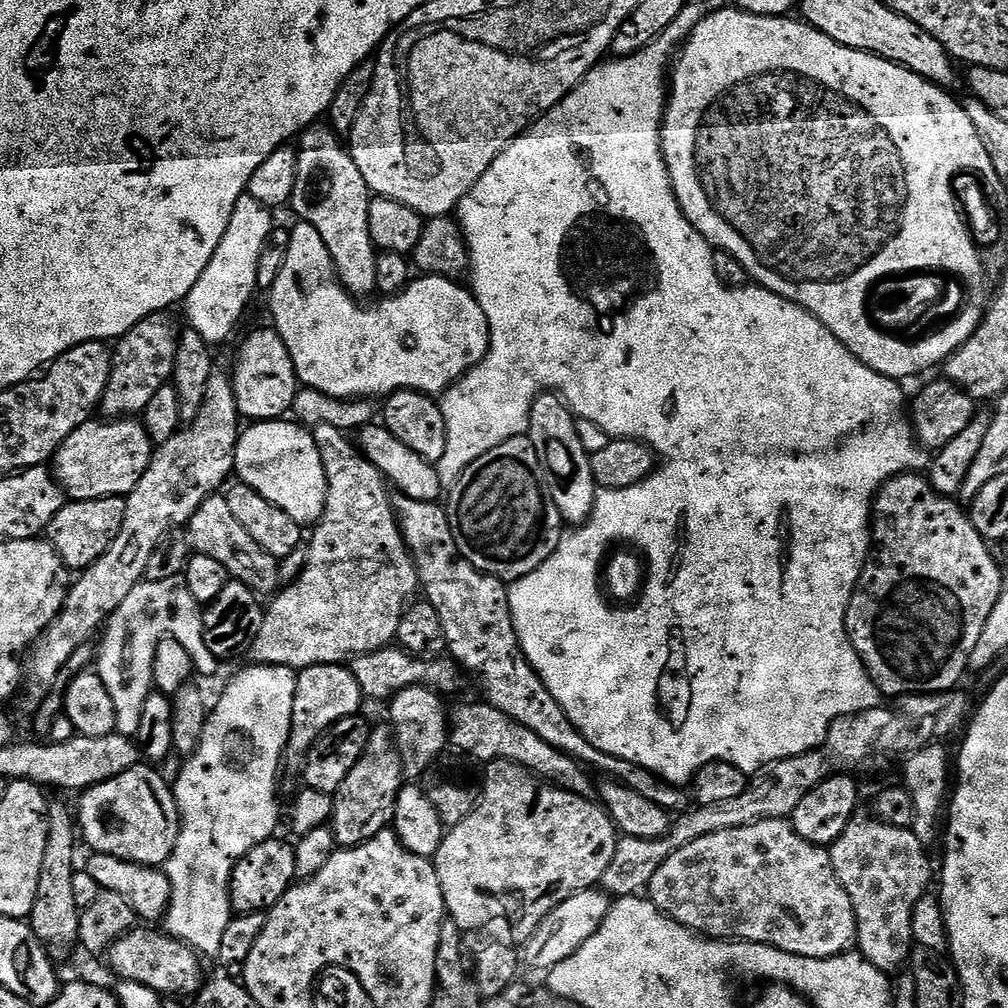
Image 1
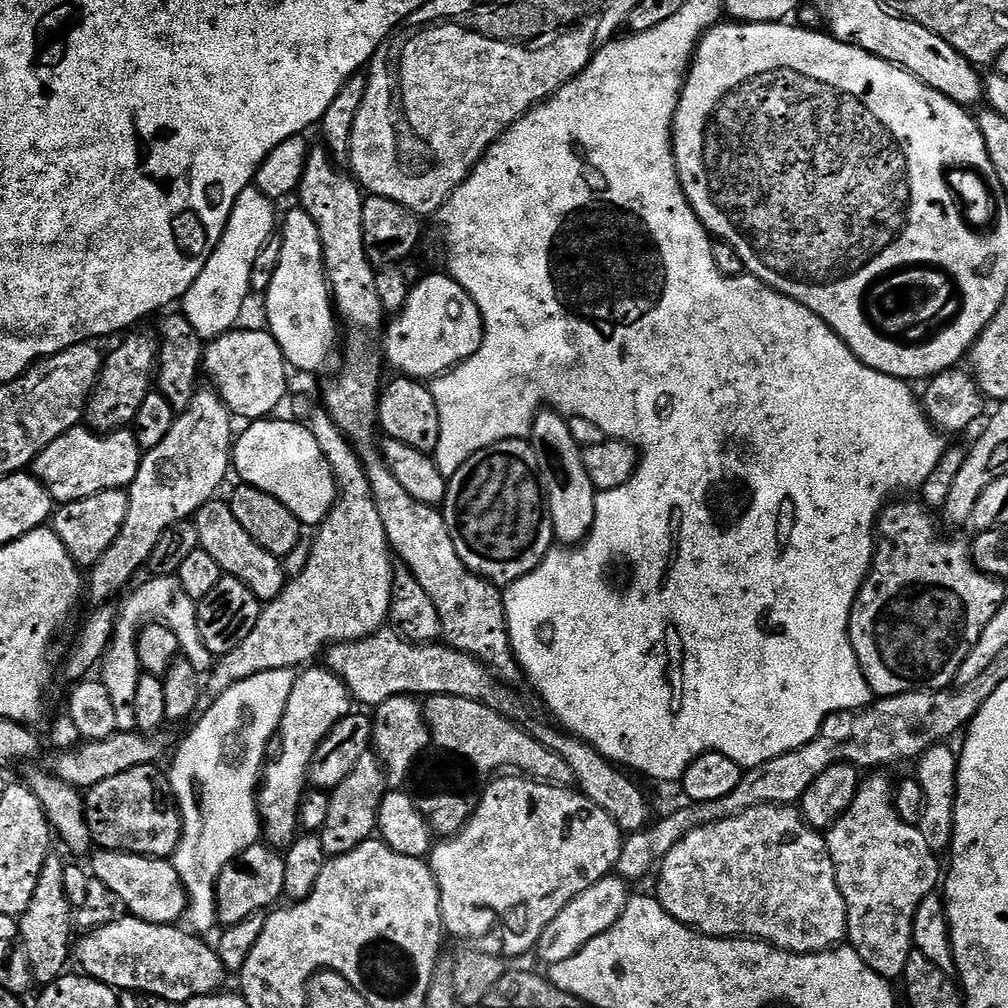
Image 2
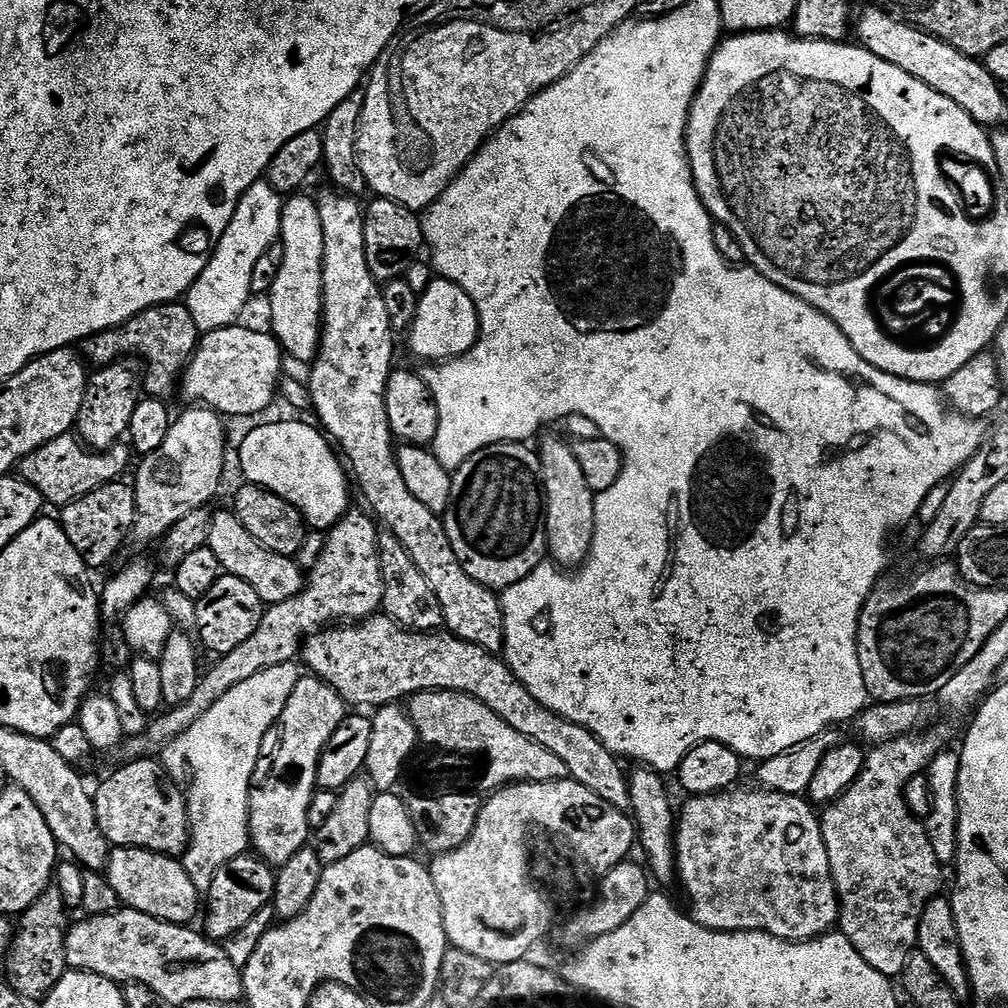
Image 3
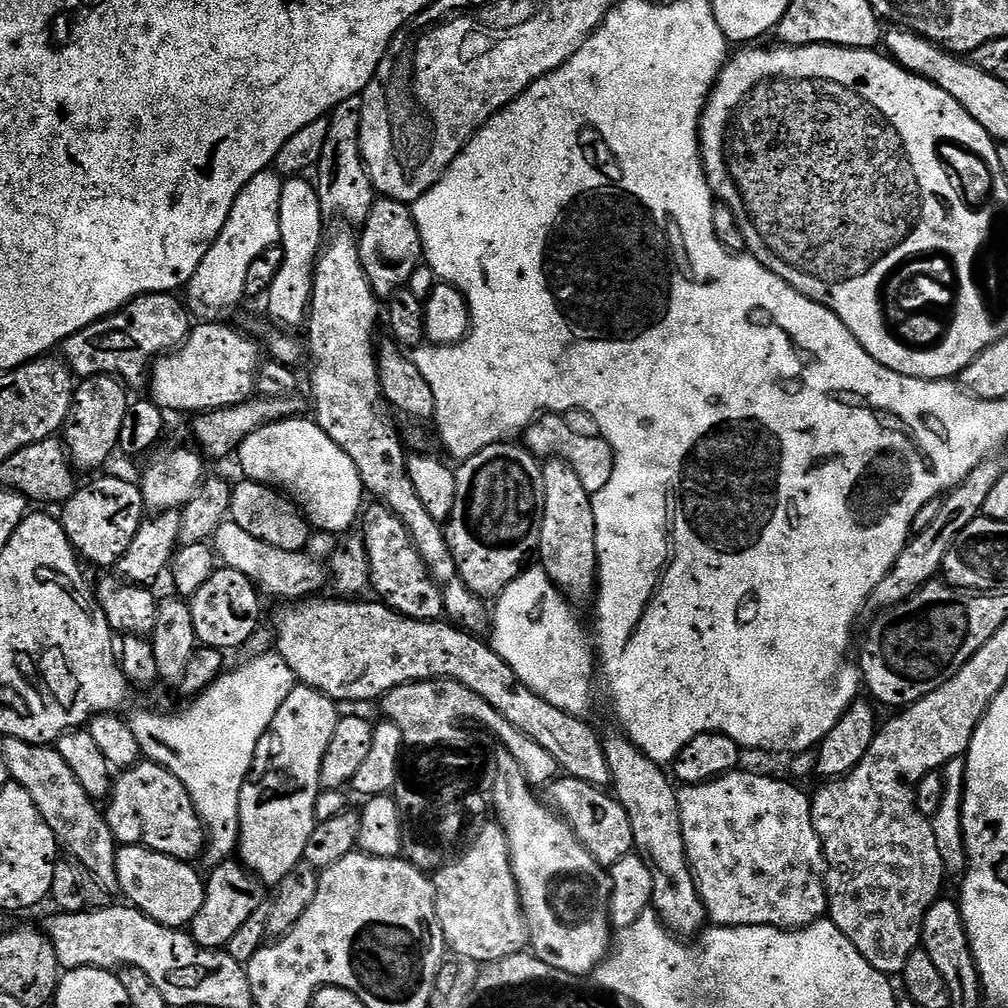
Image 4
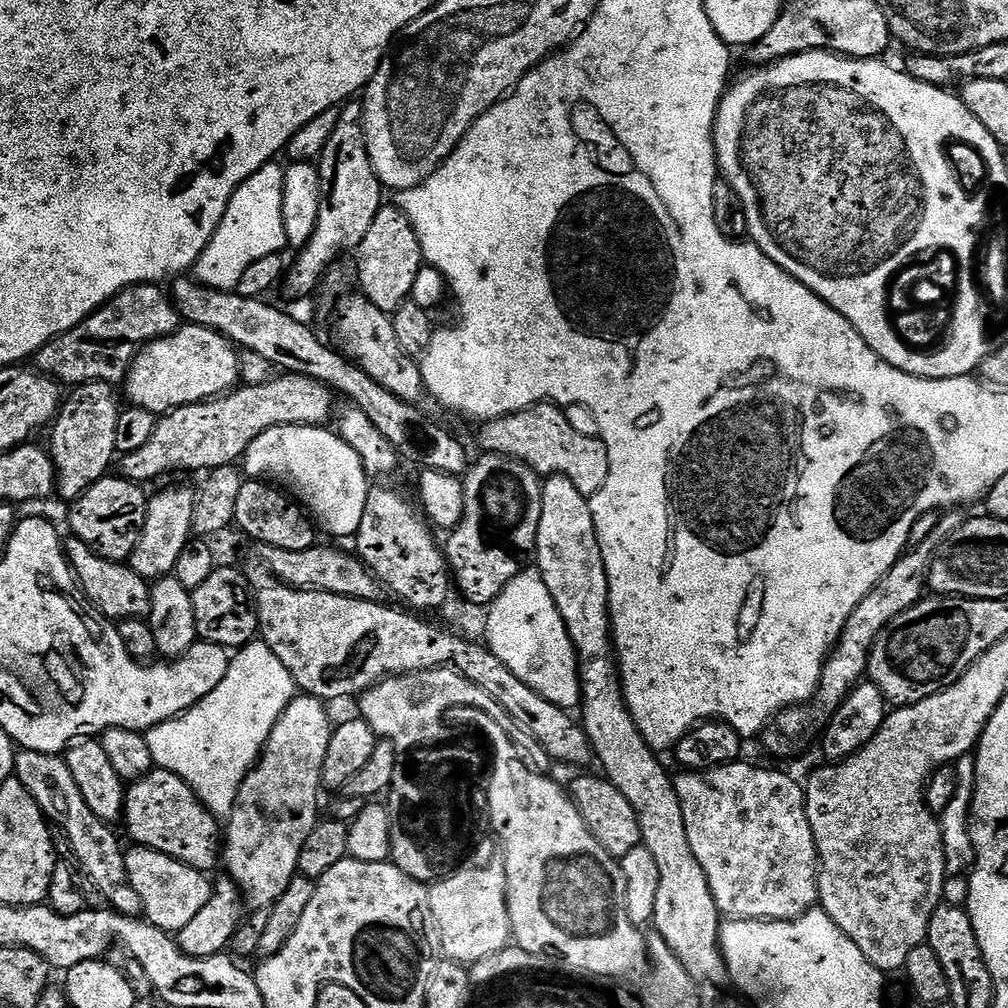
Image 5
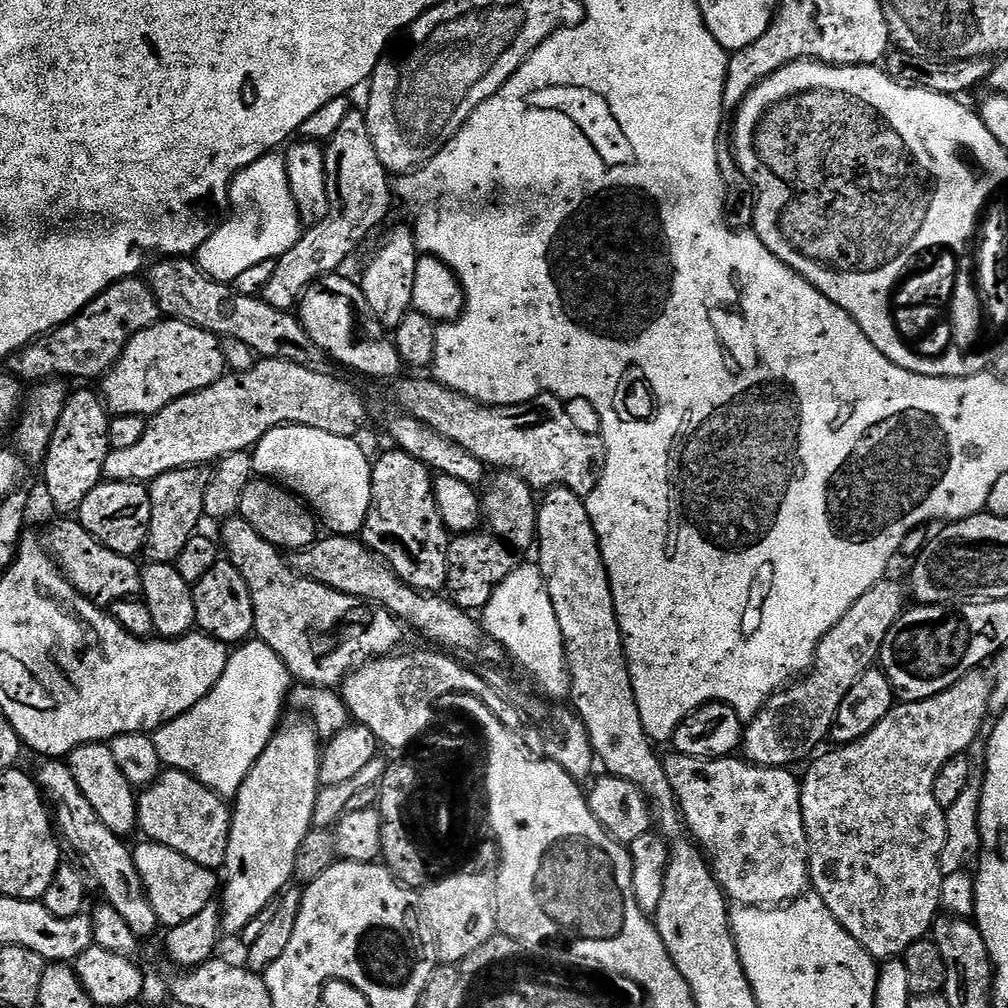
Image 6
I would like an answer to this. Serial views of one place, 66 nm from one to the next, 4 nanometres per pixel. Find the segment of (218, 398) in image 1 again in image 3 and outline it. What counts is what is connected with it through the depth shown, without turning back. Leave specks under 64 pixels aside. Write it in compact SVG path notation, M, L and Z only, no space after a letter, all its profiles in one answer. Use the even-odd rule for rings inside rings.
M188 406L181 416L177 415L170 426L170 434L166 434L166 442L162 442L162 446L158 446L158 450L154 450L154 454L143 457L139 461L140 469L136 472L136 480L134 479L134 487L136 489L136 526L134 529L135 539L159 541L174 526L174 522L178 522L182 518L186 518L186 514L190 514L194 510L211 505L211 500L215 498L216 491L220 488L220 479L224 476L224 424L220 413L215 412L213 408L205 408L203 406Z

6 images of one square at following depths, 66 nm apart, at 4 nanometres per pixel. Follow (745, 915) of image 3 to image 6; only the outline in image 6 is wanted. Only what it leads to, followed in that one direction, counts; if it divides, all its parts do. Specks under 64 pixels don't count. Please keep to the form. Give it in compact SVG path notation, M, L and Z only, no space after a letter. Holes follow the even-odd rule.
M679 754L665 755L663 757L666 778L670 778L670 786L676 795L676 803L680 815L690 833L691 839L706 853L706 859L712 865L712 873L716 875L716 881L720 889L733 905L746 908L774 908L787 906L810 888L810 877L808 875L808 839L802 822L802 798L800 797L801 781L795 776L795 771L786 768L760 768L756 764L749 764L743 758L735 755L721 756L716 759L701 758L699 756L681 756Z

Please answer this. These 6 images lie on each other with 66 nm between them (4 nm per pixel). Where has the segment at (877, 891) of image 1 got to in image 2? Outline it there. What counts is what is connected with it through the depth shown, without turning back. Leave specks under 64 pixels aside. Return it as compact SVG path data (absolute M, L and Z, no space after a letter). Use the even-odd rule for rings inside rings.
M872 774L872 776L861 783L858 794L854 798L854 802L850 804L850 810L846 810L846 814L842 814L842 818L838 818L838 822L827 829L826 839L828 849L830 850L830 858L834 862L834 874L838 878L838 890L842 890L842 898L846 898L846 910L848 911L848 938L847 943L862 956L862 960L866 965L870 966L878 975L884 976L889 982L903 977L906 970L906 962L911 958L914 951L912 935L914 934L914 914L918 914L918 906L922 906L922 898L933 895L937 891L938 885L942 880L942 864L938 861L937 853L930 850L930 846L926 846L926 838L922 838L919 827L915 824L907 824L902 822L902 818L896 809L894 799L893 781L888 781L886 777L880 776L884 774Z

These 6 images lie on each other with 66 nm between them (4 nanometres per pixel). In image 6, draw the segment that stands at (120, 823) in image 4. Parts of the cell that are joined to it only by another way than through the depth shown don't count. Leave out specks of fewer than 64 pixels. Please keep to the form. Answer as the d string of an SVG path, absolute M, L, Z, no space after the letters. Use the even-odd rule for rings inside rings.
M161 771L159 778L139 793L136 819L139 831L141 833L144 831L148 835L145 837L151 843L166 846L170 850L190 858L190 862L198 862L198 866L203 868L223 869L226 862L226 850L230 842L230 830L232 829L232 808L225 797L211 792L188 772Z

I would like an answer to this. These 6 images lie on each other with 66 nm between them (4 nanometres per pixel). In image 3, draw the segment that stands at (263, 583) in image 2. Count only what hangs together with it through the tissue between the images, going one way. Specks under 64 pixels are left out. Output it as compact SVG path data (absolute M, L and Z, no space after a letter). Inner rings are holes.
M235 511L212 512L206 546L214 550L214 558L218 558L221 569L229 576L242 578L242 582L246 582L254 589L254 594L258 594L258 598L265 606L286 602L304 589L305 569L301 568L293 557L266 550L266 546L259 544L250 534L250 530L246 530L246 526L238 522Z

